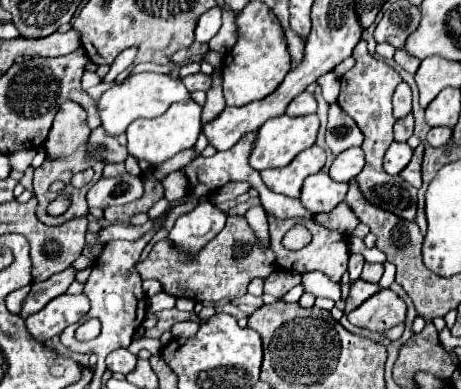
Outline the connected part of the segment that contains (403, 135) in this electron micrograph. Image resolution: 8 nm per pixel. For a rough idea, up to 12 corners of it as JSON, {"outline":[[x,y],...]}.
{"outline":[[413,115],[395,123],[395,141],[407,141],[413,135]]}

